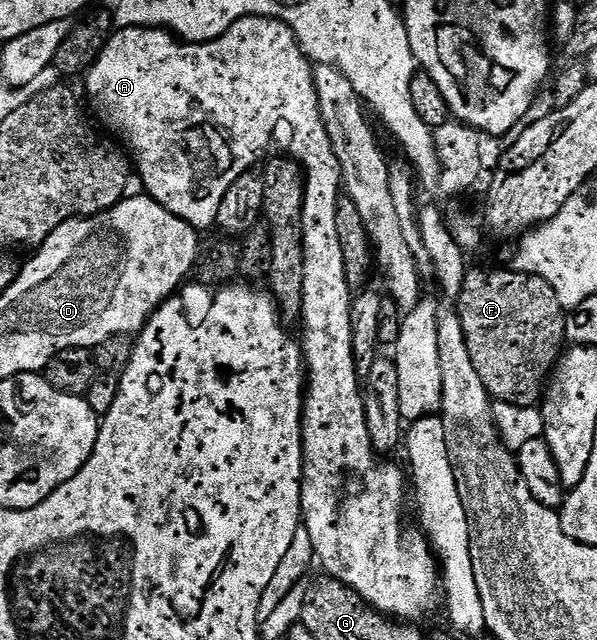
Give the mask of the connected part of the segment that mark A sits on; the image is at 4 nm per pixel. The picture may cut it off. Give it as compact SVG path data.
M247 16L238 22L234 22L234 26L230 26L230 30L226 30L226 34L208 40L204 44L190 44L187 40L181 40L163 28L122 28L113 31L112 37L108 39L108 44L102 50L102 54L96 59L94 66L88 69L86 79L88 79L89 94L100 103L96 108L97 113L95 112L98 120L98 115L100 115L101 121L99 120L99 123L113 137L123 141L127 151L134 157L134 168L138 173L138 180L144 183L143 191L152 199L158 201L167 212L182 218L197 230L212 228L215 225L218 218L218 208L226 196L226 192L230 190L230 186L233 186L234 182L238 181L238 178L253 171L261 163L260 155L271 146L272 139L275 138L280 124L285 124L292 131L292 152L290 154L304 169L306 290L304 291L304 311L302 313L302 325L304 324L302 351L306 365L306 395L304 398L304 425L302 426L302 438L304 439L304 489L300 499L302 527L310 530L310 542L314 542L316 560L318 564L324 567L322 569L327 575L341 580L348 587L352 587L365 603L372 605L377 611L401 622L420 622L423 616L428 616L435 610L436 596L438 600L438 589L441 587L442 580L438 575L438 560L430 547L429 541L423 535L420 535L421 537L404 536L405 469L403 468L403 472L396 464L376 464L378 453L372 449L370 430L366 430L362 380L361 377L356 375L356 359L352 353L350 310L352 309L354 292L346 278L346 266L342 258L342 242L338 242L338 202L342 198L340 163L338 162L338 154L334 154L330 134L326 132L326 126L320 113L320 99L314 82L313 61L309 60L308 55L301 50L296 42L296 36L292 33L290 26L285 24L283 20L270 16Z

